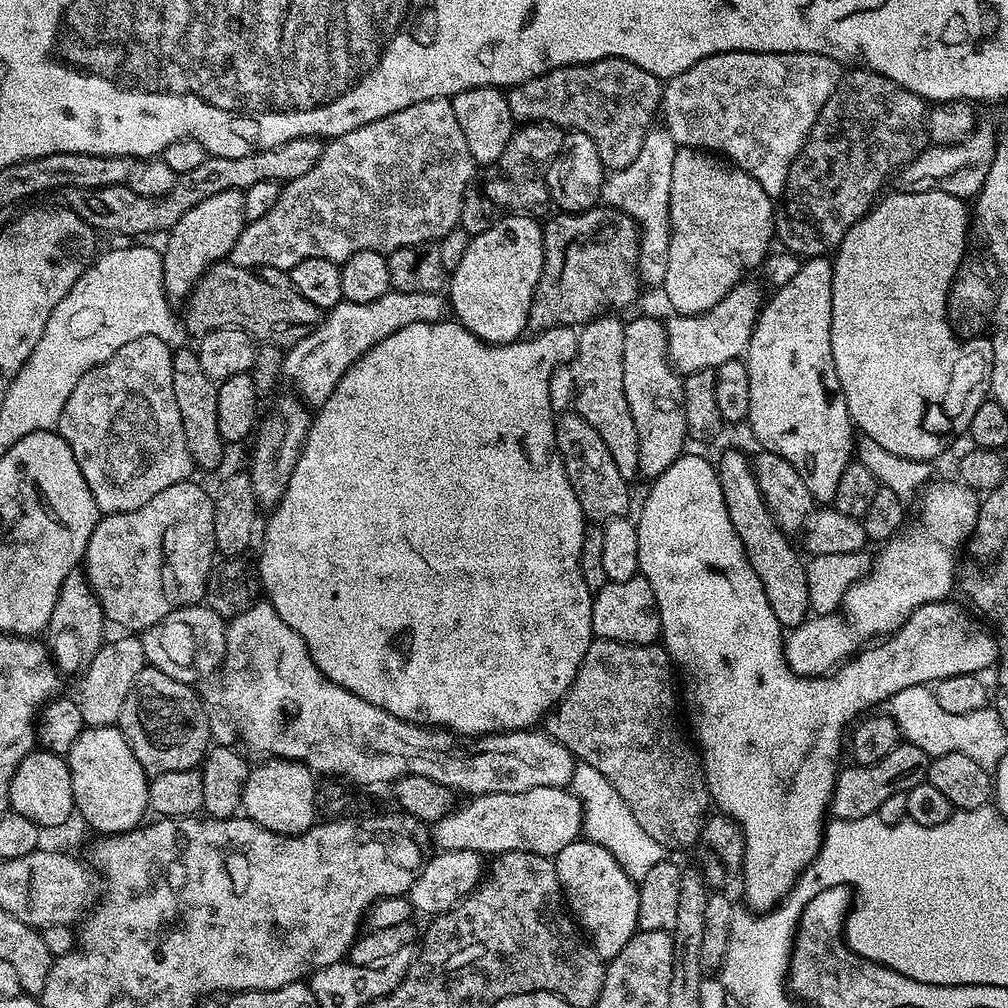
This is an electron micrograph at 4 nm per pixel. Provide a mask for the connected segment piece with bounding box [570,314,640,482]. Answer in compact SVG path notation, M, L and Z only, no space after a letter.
M605 314L595 316L587 324L579 329L576 338L576 356L572 359L571 370L574 374L574 390L576 398L574 401L574 410L590 426L594 426L594 431L601 436L602 442L606 442L606 450L610 450L610 455L614 457L614 466L618 466L618 474L629 482L637 479L640 471L638 462L638 429L634 427L634 414L630 414L628 403L626 402L626 390L622 386L622 342L624 341L623 319L619 320L619 315Z

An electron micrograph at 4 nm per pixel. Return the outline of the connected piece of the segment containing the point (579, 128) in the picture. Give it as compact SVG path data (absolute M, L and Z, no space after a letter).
M606 58L595 60L589 64L571 64L565 68L555 68L538 78L530 78L526 82L509 87L506 92L510 114L513 121L521 125L530 123L553 124L568 132L581 132L594 138L594 146L598 146L598 158L602 158L605 169L615 170L630 166L634 158L638 158L638 150L642 150L642 142L646 134L654 127L655 118L662 108L662 81L659 76L642 70L642 66L634 66L634 62L622 58Z

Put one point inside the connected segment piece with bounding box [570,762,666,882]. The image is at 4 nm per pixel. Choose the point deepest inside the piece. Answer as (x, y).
(608, 823)

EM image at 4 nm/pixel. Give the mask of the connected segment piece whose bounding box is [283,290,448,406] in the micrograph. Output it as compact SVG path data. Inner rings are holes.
M390 290L382 297L376 298L372 302L350 303L341 301L335 307L329 309L321 319L320 324L306 336L297 342L294 347L287 349L284 356L284 375L288 381L296 388L295 393L307 405L319 406L324 404L326 398L333 393L334 386L344 376L346 370L366 352L388 338L390 334L397 333L405 326L414 325L415 322L430 322L443 319L448 312L447 299L441 293L407 293L406 291Z

